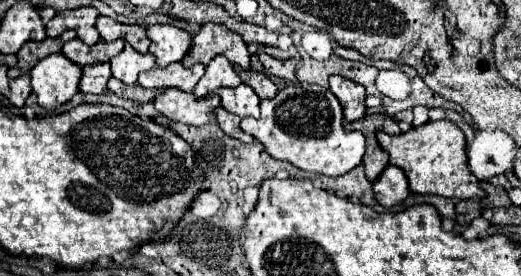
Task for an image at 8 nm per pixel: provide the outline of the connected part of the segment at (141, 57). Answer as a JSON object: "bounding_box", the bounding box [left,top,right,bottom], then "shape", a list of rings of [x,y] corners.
{"bounding_box":[109,44,155,84],"shape":[[[125,44],[123,52],[109,60],[113,68],[113,76],[125,84],[135,84],[141,72],[147,72],[155,66],[153,54],[139,54],[129,44]]]}

